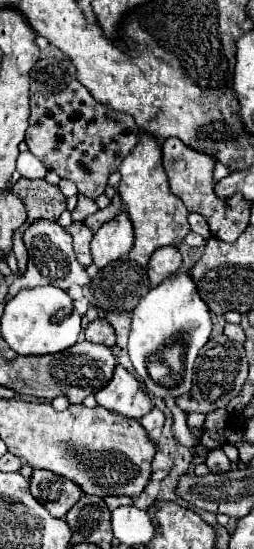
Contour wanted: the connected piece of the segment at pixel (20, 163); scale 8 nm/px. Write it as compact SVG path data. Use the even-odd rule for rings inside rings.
M29 151L27 153L19 153L19 157L17 157L17 171L25 179L43 179L45 173L47 173L43 163Z

